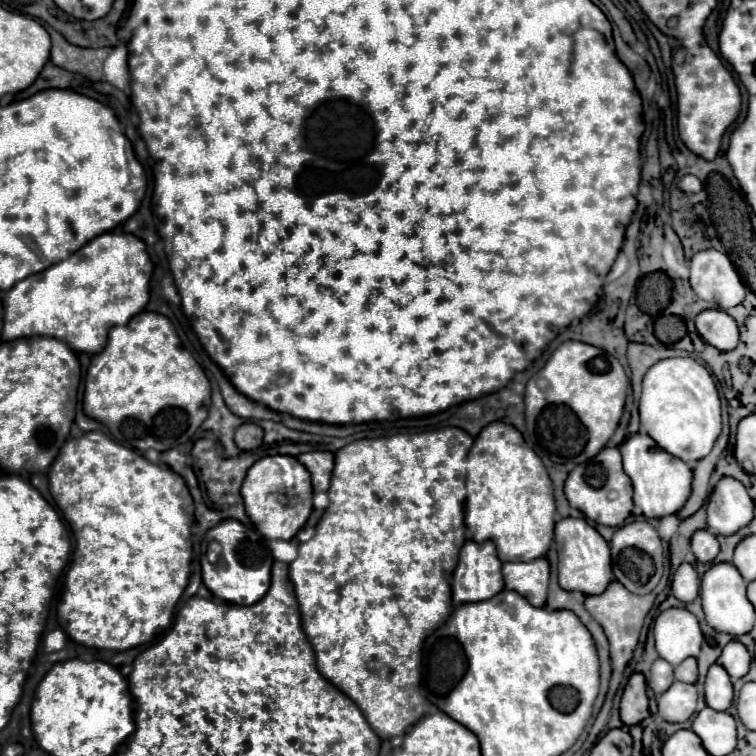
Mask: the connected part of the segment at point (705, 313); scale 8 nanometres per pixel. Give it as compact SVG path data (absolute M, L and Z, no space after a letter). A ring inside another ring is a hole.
M702 310L696 316L696 328L700 332L700 336L716 346L718 350L732 350L738 346L740 342L740 334L738 334L738 324L736 320L724 312L724 310Z

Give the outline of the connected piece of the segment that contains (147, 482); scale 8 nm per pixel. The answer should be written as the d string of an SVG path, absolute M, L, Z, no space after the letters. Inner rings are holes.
M100 430L86 432L80 438L66 440L66 444L60 448L58 458L50 466L48 478L50 478L50 492L52 492L58 508L62 510L62 514L64 514L66 522L70 524L72 534L76 538L76 548L66 572L66 578L64 578L64 596L62 596L60 606L58 606L58 620L60 620L62 630L74 642L90 646L90 648L98 648L98 650L116 650L116 652L122 652L122 650L128 650L128 648L134 648L134 646L150 642L158 630L166 630L170 626L172 614L174 614L174 606L176 606L178 598L182 596L182 592L184 592L184 588L186 588L186 584L189 581L190 552L192 552L192 542L190 542L190 536L192 536L192 532L190 532L192 518L190 518L190 514L194 514L194 502L192 502L192 496L190 496L184 480L178 474L174 474L172 470L168 470L164 466L156 466L156 464L148 462L143 455L131 448L110 440Z

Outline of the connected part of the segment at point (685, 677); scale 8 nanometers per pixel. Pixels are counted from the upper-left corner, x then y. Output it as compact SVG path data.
M686 658L682 664L678 664L674 668L674 678L680 682L690 682L694 684L698 678L698 670L696 670L696 658Z

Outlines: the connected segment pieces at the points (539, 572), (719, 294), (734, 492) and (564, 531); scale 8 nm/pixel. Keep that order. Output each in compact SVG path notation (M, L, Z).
M536 558L532 562L504 562L502 576L506 588L524 596L532 606L546 604L550 576L546 558Z
M698 252L690 260L690 284L700 298L716 302L724 310L740 304L746 294L746 284L742 282L742 278L738 276L736 268L732 266L724 252Z
M722 476L708 498L706 512L708 530L714 534L734 534L752 520L754 502L740 480Z
M562 518L556 522L554 542L558 550L558 580L564 590L578 590L582 594L602 594L612 580L610 546L584 518Z

